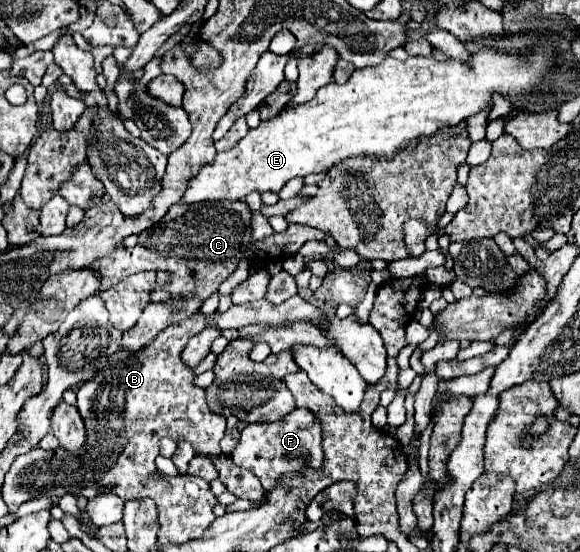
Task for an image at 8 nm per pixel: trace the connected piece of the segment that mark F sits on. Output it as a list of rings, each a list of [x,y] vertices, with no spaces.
[[[295,408],[291,414],[277,422],[269,424],[249,424],[241,432],[241,442],[233,450],[233,462],[245,470],[251,470],[261,480],[263,488],[269,492],[283,474],[305,472],[305,462],[311,468],[321,468],[323,450],[321,450],[321,422],[307,410]]]

